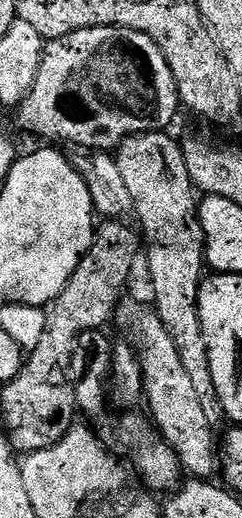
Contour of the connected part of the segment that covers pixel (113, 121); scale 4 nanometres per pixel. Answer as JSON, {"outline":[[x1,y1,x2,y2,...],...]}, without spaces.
{"outline":[[93,27,92,29,73,31,64,37,50,38,44,44,43,58,41,59,41,67,37,71,37,79,33,83,29,95,17,106,17,113,19,113,20,127,25,132,32,133,35,137,44,137,47,140,44,142,59,143,55,141,64,141,67,145,80,145,83,148,80,150,83,151,115,151,118,150,119,145,129,135,158,133,170,130,171,120,174,119,175,112,180,112,180,109,181,102,179,100,179,92,177,91,177,83,173,79,173,71,161,51,161,47,157,47,157,43,153,39,149,39,149,35,145,35,141,31,133,31,132,29]]}

